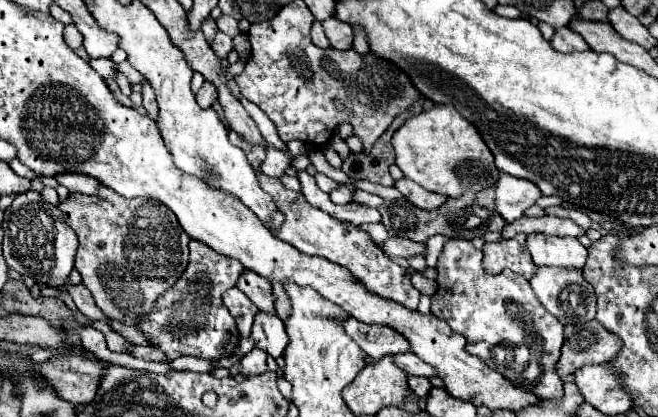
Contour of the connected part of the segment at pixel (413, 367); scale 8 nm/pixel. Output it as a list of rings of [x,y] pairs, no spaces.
[[[397,354],[395,356],[395,364],[399,368],[403,368],[411,376],[425,376],[425,378],[437,376],[433,372],[433,366],[429,366],[427,362],[421,362],[421,358],[417,358],[415,354]]]

